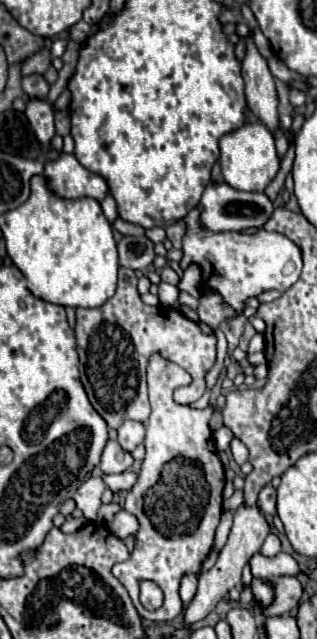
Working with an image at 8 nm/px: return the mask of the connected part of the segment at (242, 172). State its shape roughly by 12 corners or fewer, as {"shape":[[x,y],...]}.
{"shape":[[264,123],[220,139],[224,181],[264,191],[280,169]]}

